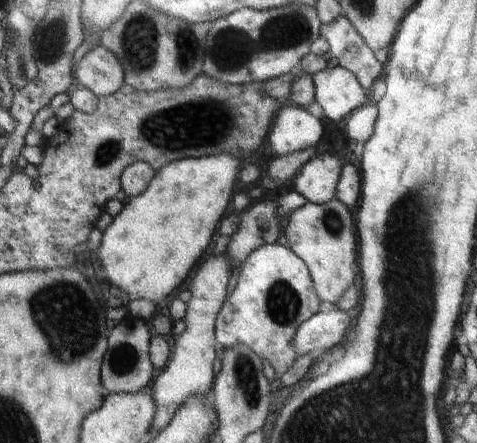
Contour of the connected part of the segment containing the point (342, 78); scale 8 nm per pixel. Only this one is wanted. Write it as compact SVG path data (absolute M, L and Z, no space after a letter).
M327 66L313 75L315 100L332 122L346 118L350 112L364 106L366 94L358 78L343 67Z

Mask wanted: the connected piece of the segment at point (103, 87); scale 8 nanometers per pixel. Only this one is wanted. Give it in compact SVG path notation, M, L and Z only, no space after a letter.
M101 45L77 66L78 82L100 97L117 94L127 84L127 71L117 53Z

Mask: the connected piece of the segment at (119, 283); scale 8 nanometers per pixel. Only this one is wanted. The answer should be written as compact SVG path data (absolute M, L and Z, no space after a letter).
M220 153L219 155L209 155L206 157L189 157L186 159L179 159L169 163L157 172L156 179L150 186L149 191L144 195L138 197L128 198L124 205L124 210L115 218L114 224L108 228L104 233L103 242L98 248L100 250L100 260L102 260L102 270L106 274L106 278L110 278L110 282L114 282L114 288L120 288L121 291L127 294L129 300L146 299L154 303L158 303L165 298L168 298L176 288L180 288L186 278L194 276L192 270L196 266L201 265L202 262L210 255L221 223L224 221L224 216L230 208L234 199L234 184L236 184L236 176L238 175L238 158L234 157L231 153Z

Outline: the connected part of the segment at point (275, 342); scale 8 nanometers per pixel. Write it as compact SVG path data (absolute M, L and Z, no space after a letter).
M278 242L256 248L239 267L236 288L229 296L217 321L218 341L224 345L225 349L234 348L237 345L249 347L260 359L263 358L270 363L277 376L281 376L288 368L292 368L296 360L293 340L296 338L298 328L306 320L317 315L320 308L315 286L306 264L290 248Z

